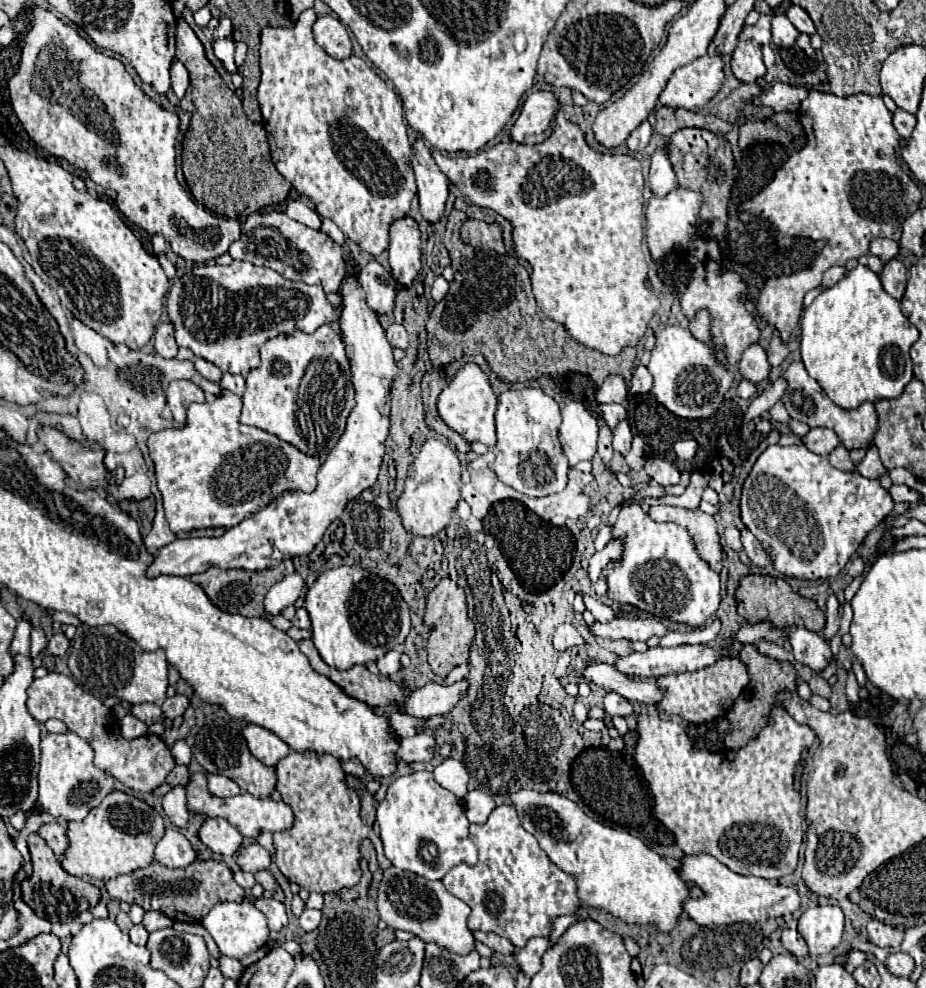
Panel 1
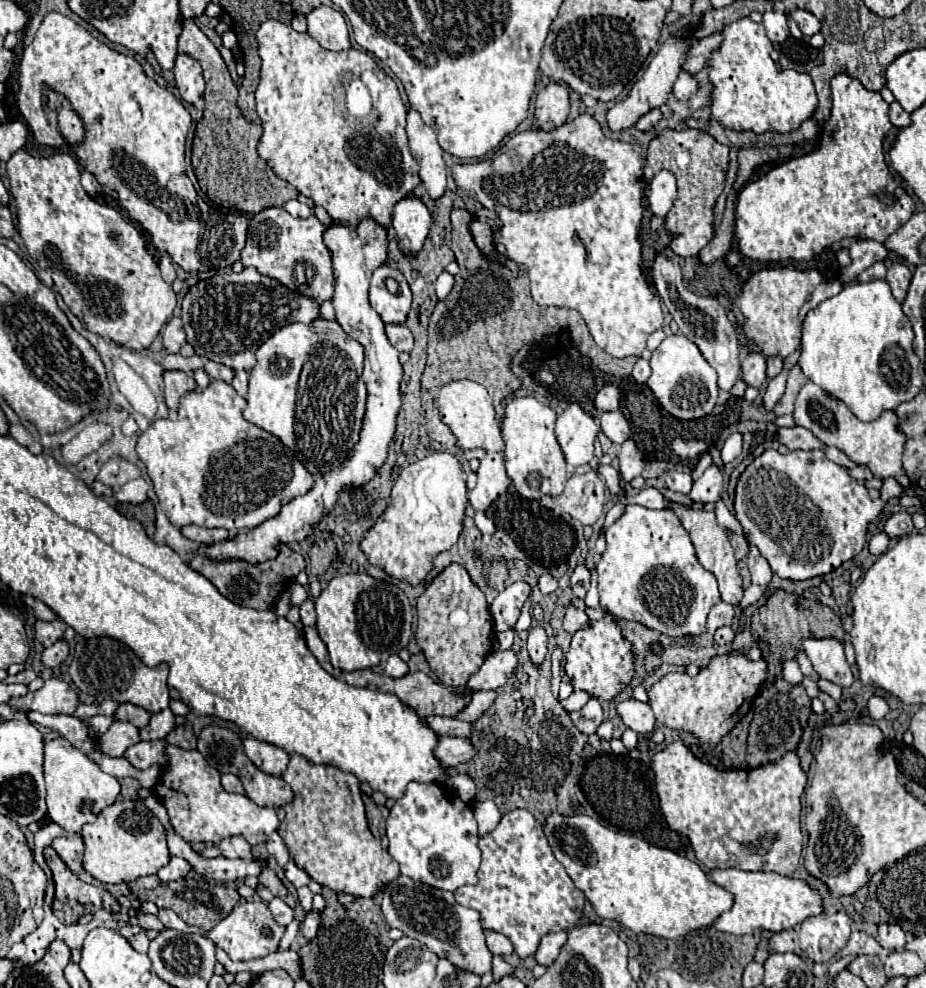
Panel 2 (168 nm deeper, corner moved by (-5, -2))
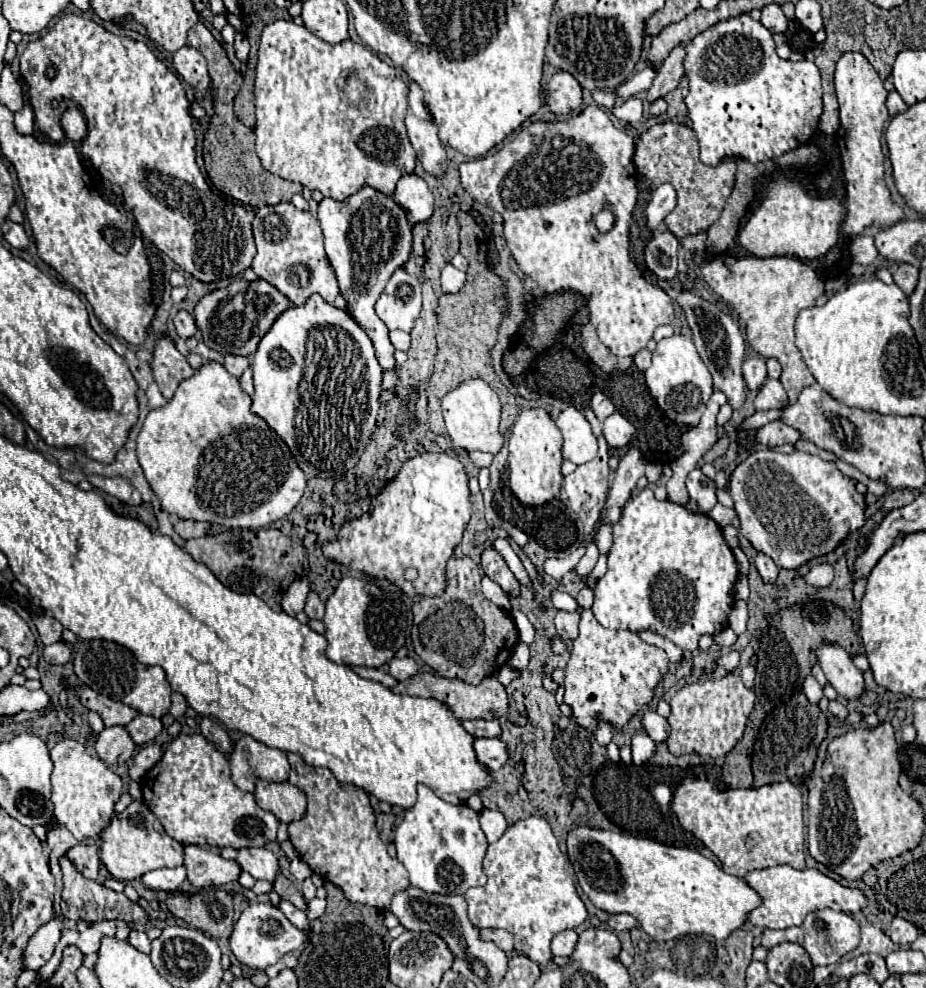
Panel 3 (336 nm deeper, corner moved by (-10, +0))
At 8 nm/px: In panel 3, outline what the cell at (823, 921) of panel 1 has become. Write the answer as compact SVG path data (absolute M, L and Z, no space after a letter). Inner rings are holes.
M825 908L803 922L803 948L815 966L829 966L859 946L859 924L845 912Z

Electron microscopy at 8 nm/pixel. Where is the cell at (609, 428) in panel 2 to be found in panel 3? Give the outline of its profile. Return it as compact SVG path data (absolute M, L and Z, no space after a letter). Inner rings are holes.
M613 412L603 422L603 436L611 448L627 446L633 434L635 434L635 426L627 418L623 418L619 412Z

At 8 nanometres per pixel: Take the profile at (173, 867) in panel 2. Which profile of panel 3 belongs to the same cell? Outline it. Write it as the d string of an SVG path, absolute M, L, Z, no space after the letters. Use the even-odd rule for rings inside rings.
M185 866L179 868L159 868L151 870L141 876L141 882L145 888L155 892L175 892L185 880Z

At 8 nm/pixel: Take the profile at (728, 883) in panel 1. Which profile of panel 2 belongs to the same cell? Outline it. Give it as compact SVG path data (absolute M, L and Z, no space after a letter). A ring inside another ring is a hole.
M714 868L708 872L708 880L732 892L734 904L728 912L714 920L714 928L730 934L750 934L752 930L782 932L798 926L808 916L822 912L822 900L816 890L812 890L804 880L794 880L778 876L776 872L744 872L734 868Z

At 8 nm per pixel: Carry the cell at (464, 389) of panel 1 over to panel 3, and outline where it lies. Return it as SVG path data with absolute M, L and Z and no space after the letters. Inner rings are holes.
M469 380L451 390L443 400L443 418L447 426L447 434L453 440L455 448L463 448L467 452L481 450L489 454L497 454L503 446L503 434L499 432L499 396L491 386L487 386L483 380Z

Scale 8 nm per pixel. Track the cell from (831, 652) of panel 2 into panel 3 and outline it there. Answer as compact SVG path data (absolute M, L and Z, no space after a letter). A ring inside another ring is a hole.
M825 644L817 650L819 664L835 688L835 692L847 700L857 700L865 692L863 672L855 668L851 656L835 644Z

